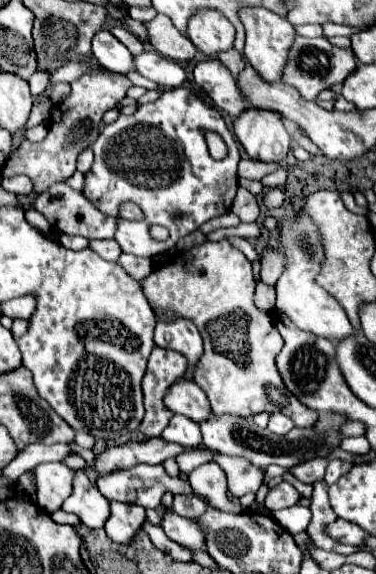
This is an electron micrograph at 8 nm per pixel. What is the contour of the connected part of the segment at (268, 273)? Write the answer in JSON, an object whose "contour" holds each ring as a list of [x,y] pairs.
{"contour":[[[267,249],[267,251],[261,255],[263,283],[275,285],[275,281],[279,279],[279,265],[283,265],[283,261],[279,261],[279,253],[275,253],[275,249]]]}

